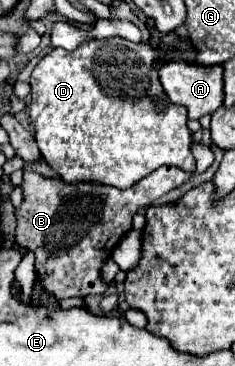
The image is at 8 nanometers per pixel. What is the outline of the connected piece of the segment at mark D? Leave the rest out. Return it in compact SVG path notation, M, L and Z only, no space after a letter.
M107 37L83 43L75 51L51 49L31 73L29 117L41 155L65 183L99 181L127 189L161 165L175 165L185 171L195 167L189 151L191 131L187 127L187 109L171 103L163 91L157 53L149 43Z

